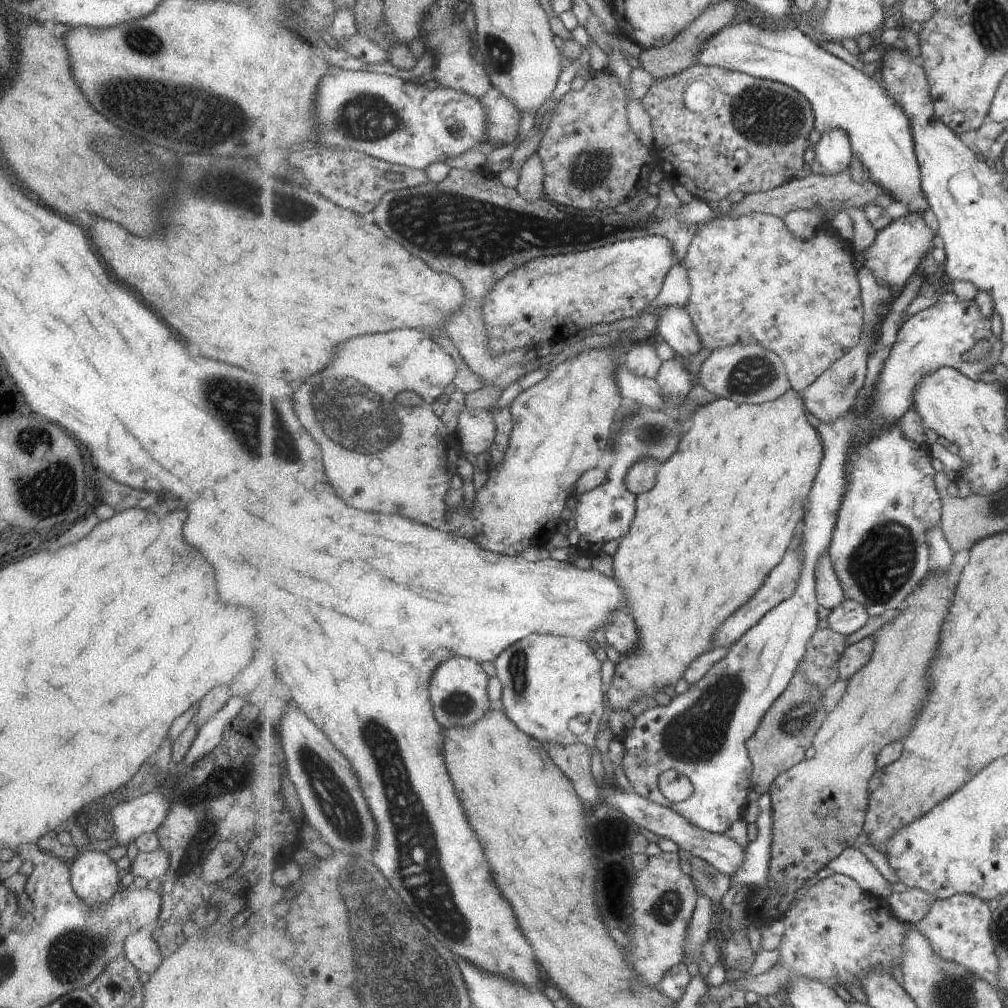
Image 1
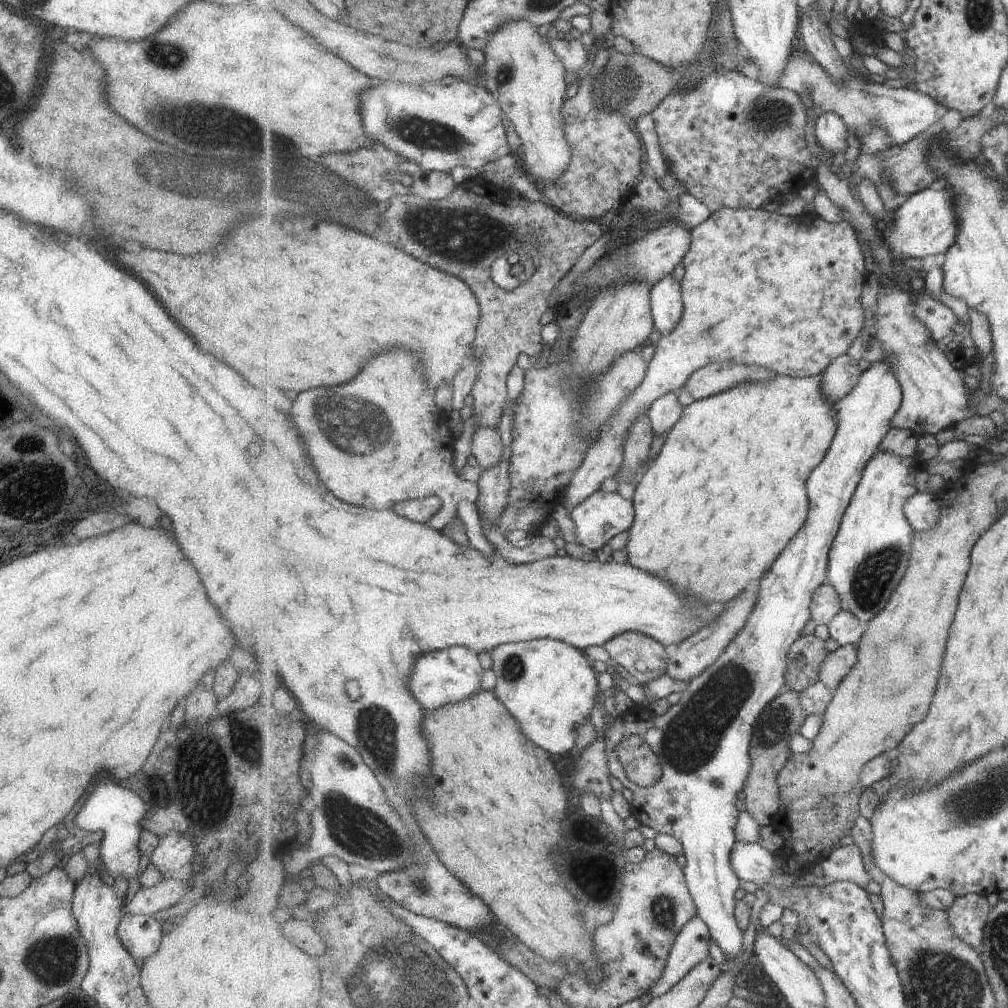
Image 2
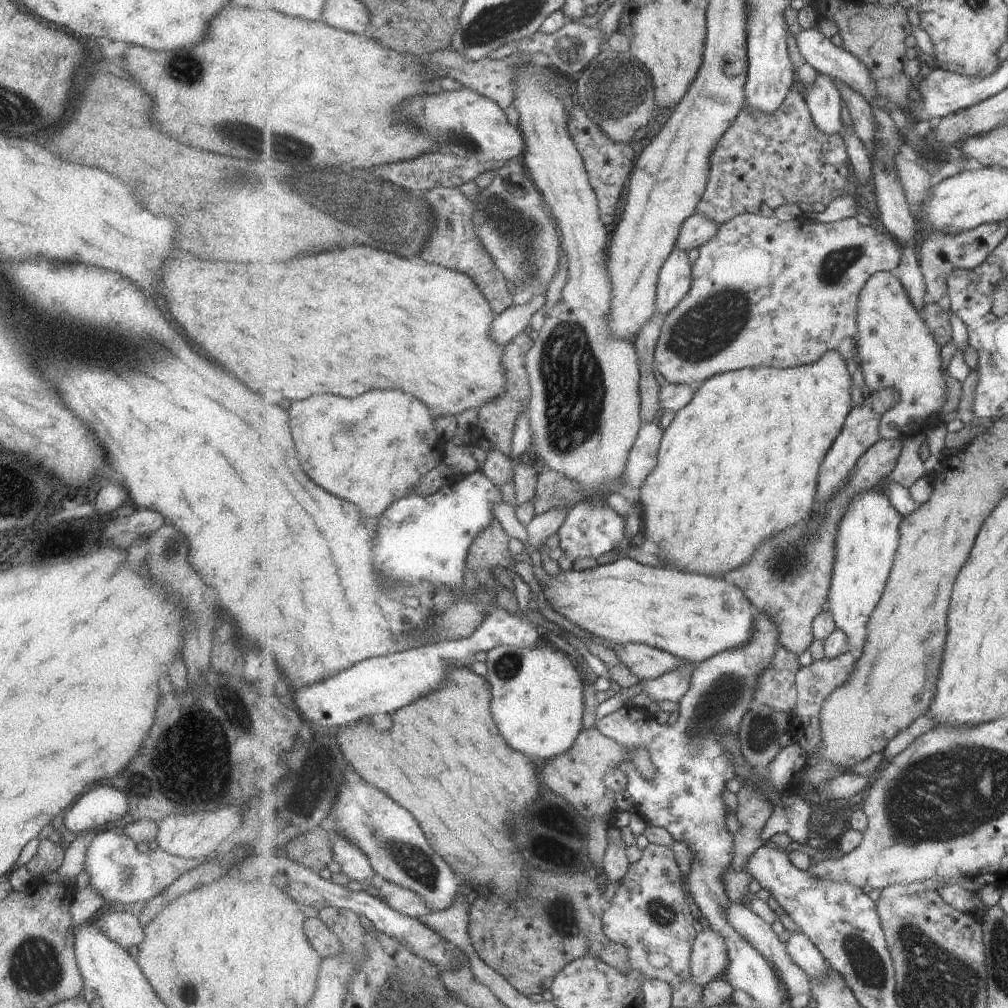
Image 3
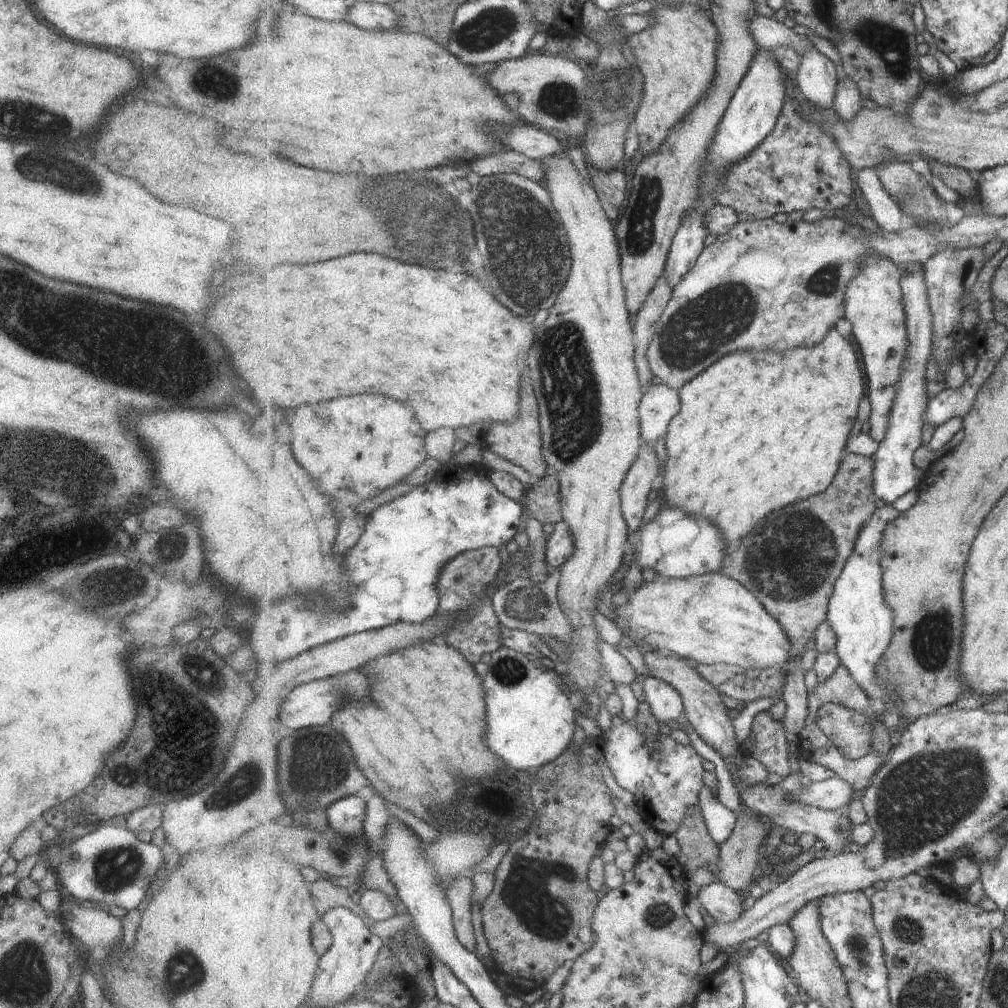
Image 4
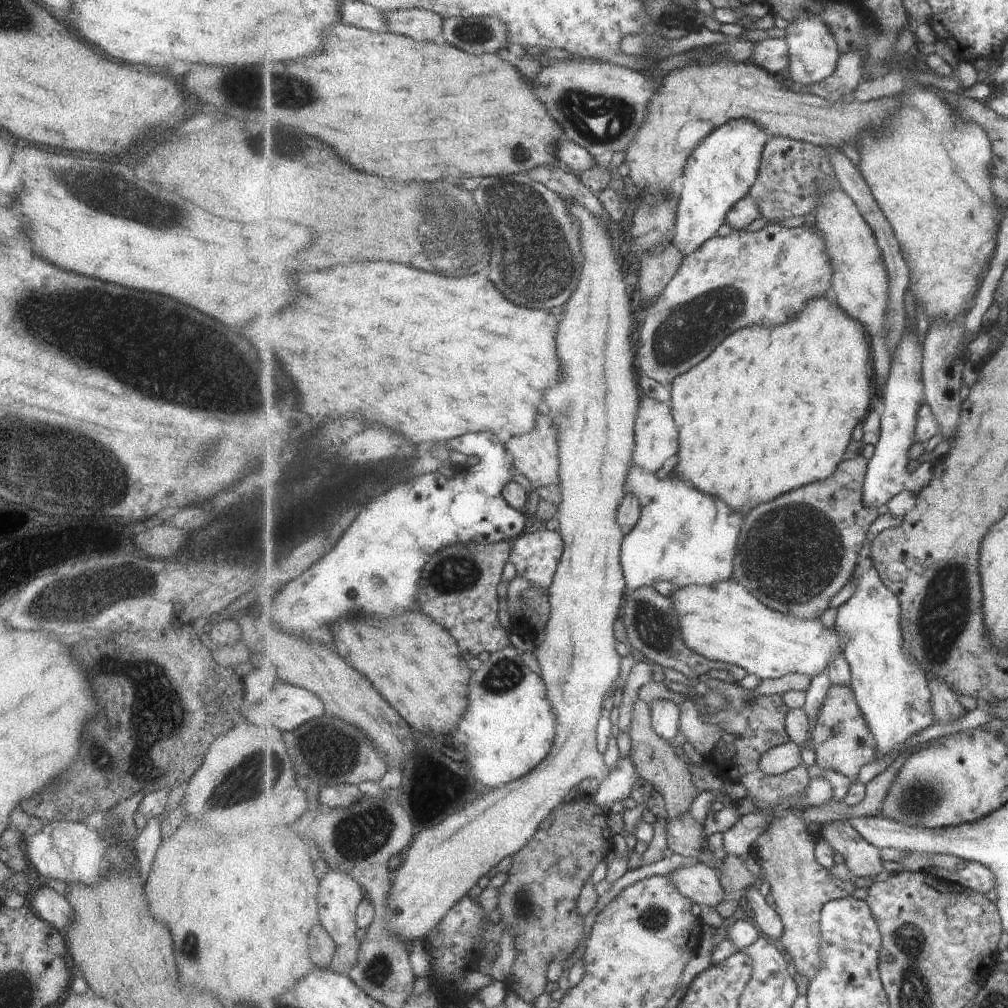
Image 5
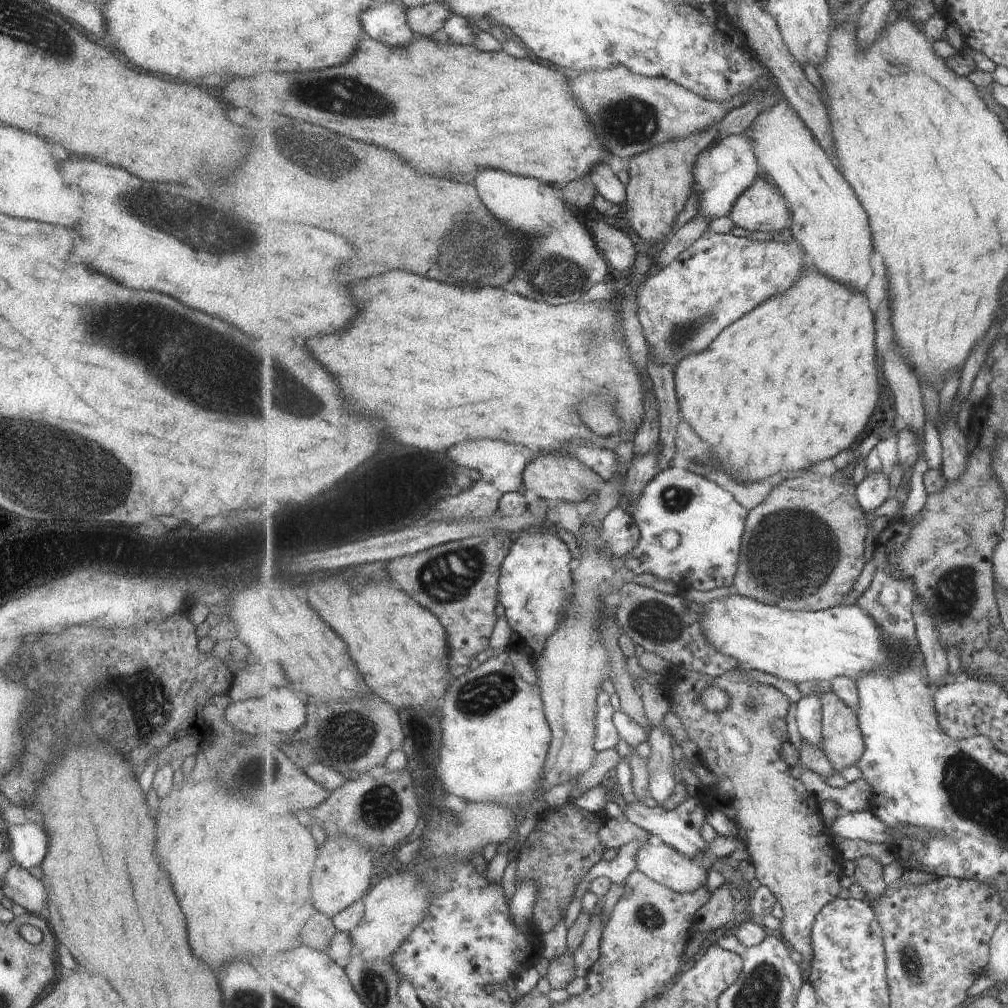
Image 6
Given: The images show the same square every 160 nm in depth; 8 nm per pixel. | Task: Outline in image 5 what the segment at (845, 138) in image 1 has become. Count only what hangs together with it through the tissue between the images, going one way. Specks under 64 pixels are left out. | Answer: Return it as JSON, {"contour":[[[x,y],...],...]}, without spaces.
{"contour":[[[819,15],[798,17],[785,30],[785,39],[790,46],[790,78],[794,83],[808,87],[827,80],[838,67],[842,55],[835,37]]]}

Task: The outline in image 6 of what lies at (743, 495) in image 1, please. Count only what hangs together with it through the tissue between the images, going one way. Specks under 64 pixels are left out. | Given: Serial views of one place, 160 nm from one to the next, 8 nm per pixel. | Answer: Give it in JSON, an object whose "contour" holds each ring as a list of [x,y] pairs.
{"contour":[[[809,263],[806,270],[802,271],[802,275],[788,291],[780,291],[777,295],[773,295],[761,306],[728,326],[709,348],[686,356],[676,364],[676,393],[684,418],[683,427],[689,431],[687,440],[704,441],[710,448],[710,454],[714,457],[714,463],[701,461],[699,462],[701,466],[707,466],[713,471],[718,471],[719,474],[729,475],[738,483],[754,483],[766,481],[773,475],[805,472],[816,464],[835,458],[837,454],[851,448],[853,442],[867,428],[867,424],[869,424],[869,420],[877,408],[877,402],[879,402],[875,336],[877,336],[875,314],[869,308],[869,300],[867,300],[865,293],[853,291],[852,287],[837,282]]]}

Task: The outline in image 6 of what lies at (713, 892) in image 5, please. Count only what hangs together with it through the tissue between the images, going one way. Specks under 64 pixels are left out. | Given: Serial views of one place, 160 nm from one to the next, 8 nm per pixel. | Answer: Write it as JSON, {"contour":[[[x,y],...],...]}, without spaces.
{"contour":[[[657,840],[649,841],[640,850],[638,869],[679,894],[692,893],[705,887],[709,876],[708,870],[693,859]]]}

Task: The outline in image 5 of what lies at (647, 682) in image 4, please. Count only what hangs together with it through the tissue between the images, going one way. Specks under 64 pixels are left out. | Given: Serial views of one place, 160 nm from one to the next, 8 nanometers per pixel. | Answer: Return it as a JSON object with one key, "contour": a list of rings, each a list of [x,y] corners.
{"contour":[[[657,699],[650,707],[655,732],[665,740],[680,740],[680,705],[669,700]]]}

